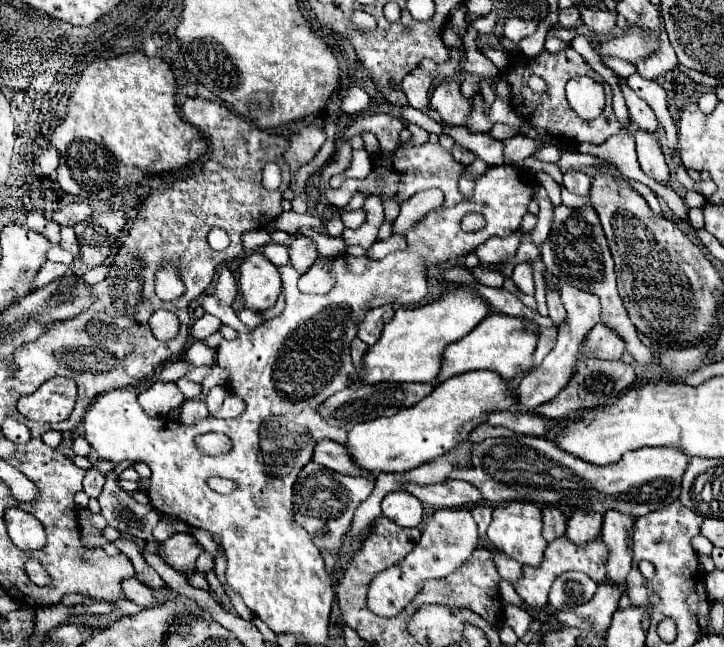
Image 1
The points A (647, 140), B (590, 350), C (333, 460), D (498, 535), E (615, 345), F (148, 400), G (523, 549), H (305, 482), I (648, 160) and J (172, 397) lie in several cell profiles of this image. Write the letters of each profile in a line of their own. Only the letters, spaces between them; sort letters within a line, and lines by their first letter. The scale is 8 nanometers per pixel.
A I
B E
C
D G
F J
H

